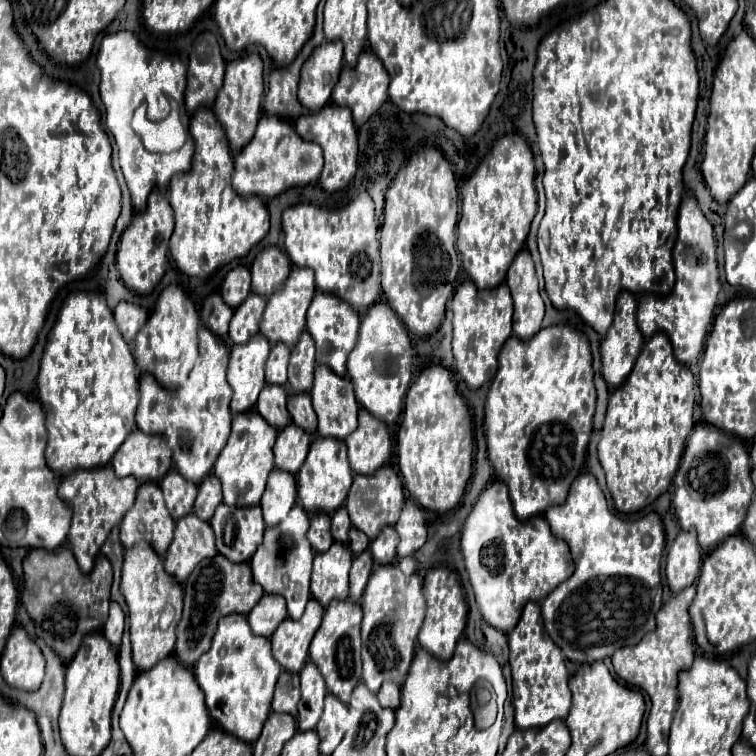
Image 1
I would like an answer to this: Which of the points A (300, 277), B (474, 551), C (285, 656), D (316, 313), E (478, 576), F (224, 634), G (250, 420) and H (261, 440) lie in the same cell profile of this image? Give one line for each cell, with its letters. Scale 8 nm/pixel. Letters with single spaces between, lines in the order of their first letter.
A
B E
C
D
F
G H

